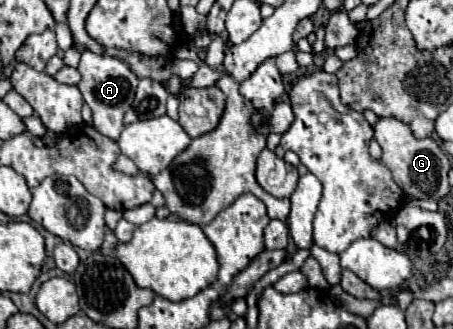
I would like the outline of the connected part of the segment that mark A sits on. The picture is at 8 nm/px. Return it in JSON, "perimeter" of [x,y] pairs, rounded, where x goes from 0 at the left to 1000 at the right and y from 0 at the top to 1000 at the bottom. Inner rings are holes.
{"perimeter":[[[188,152],[179,164],[174,219],[179,219],[179,249],[170,261],[183,286],[188,316],[205,340],[210,395],[258,426],[272,395],[272,353],[289,328],[289,310],[298,298],[298,274],[302,274],[302,249],[307,249],[302,231],[289,219],[289,207],[276,188],[267,188],[258,176],[241,176],[232,164],[210,164],[201,152]]]}

